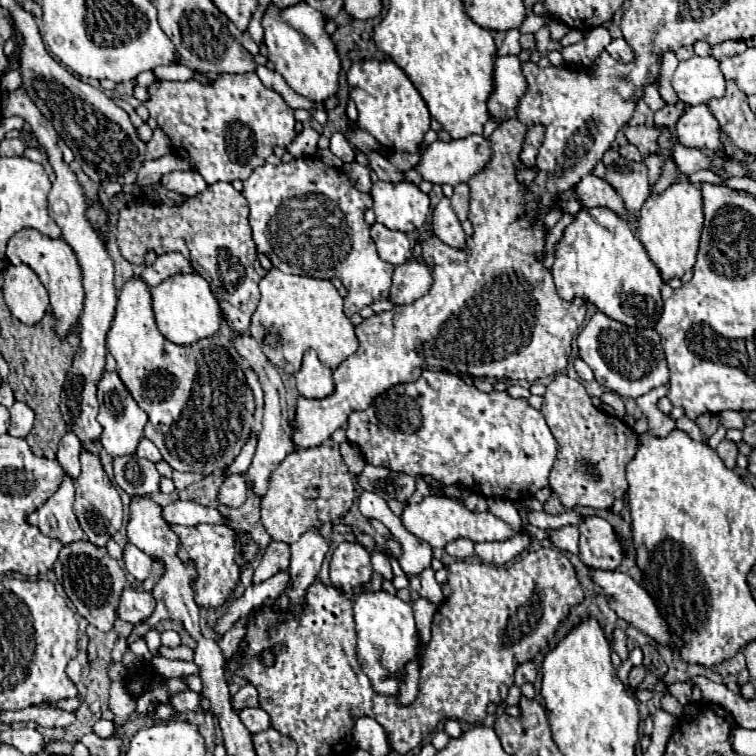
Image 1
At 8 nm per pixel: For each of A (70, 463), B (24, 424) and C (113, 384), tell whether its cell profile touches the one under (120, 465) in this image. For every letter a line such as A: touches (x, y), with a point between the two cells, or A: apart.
A: apart
B: apart
C: touches (124, 454)

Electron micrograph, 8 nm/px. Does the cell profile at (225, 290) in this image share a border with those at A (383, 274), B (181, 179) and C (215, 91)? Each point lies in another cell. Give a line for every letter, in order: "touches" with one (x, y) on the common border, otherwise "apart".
A: touches (248, 221)
B: touches (198, 192)
C: touches (221, 181)

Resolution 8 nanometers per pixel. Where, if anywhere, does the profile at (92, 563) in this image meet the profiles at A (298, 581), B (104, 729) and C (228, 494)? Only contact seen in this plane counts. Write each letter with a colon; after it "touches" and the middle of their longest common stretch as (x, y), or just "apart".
A: apart
B: apart
C: apart

